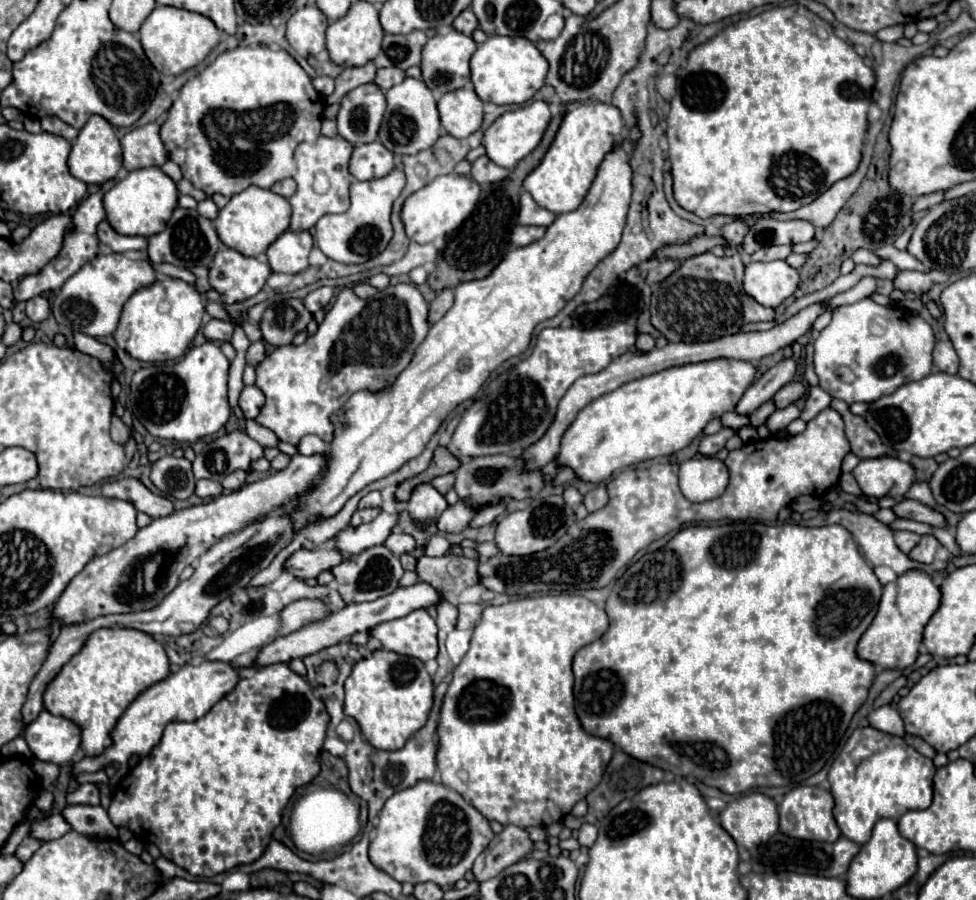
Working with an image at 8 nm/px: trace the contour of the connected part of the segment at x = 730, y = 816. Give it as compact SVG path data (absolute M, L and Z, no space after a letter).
M762 793L742 795L720 813L720 823L738 847L750 849L766 843L778 831L776 803Z

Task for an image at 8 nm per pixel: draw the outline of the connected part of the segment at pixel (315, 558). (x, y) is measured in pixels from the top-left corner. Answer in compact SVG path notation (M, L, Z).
M314 549L314 551L296 551L288 563L286 571L294 573L298 579L318 577L318 573L336 567L336 563L342 563L346 557L338 549Z

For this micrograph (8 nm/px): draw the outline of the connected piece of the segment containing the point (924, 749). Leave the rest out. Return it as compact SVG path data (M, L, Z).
M905 735L904 738L906 739L906 742L909 745L913 746L920 754L930 759L933 759L934 755L936 754L936 751L923 739L911 735Z

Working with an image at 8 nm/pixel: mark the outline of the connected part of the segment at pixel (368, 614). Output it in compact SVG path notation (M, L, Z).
M420 581L420 583L414 583L410 587L398 587L396 591L388 593L388 595L384 595L380 599L368 601L368 603L352 603L352 605L346 605L340 611L332 611L324 621L306 625L300 631L294 631L294 633L290 633L286 637L278 637L270 645L262 647L262 651L258 655L258 665L272 665L272 663L286 663L290 659L302 659L306 655L318 653L324 647L330 647L330 645L342 641L342 639L350 639L358 631L372 629L372 627L384 623L384 621L392 621L392 619L398 619L398 617L406 617L406 615L410 615L416 609L436 607L442 601L444 601L444 597L436 591L436 587L432 587L430 583Z

